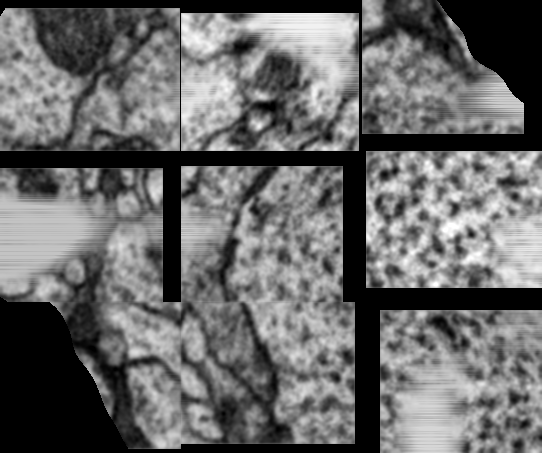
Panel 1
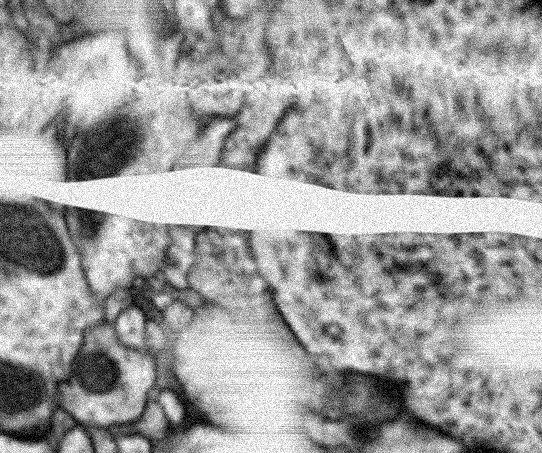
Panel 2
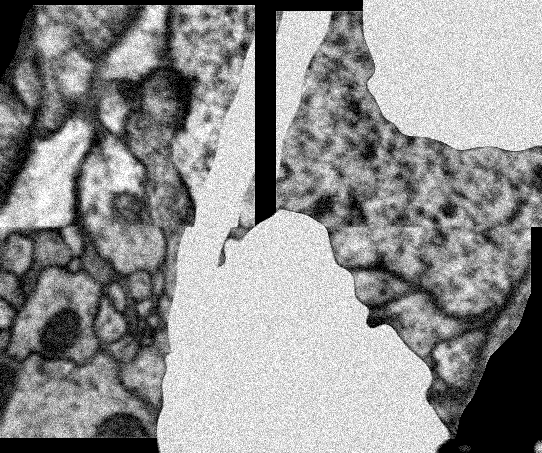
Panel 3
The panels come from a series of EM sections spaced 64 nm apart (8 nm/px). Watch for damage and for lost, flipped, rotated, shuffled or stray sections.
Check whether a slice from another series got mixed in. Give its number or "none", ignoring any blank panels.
none

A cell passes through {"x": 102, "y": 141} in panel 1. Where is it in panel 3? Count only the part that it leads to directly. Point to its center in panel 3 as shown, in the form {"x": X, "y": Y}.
{"x": 125, "y": 348}

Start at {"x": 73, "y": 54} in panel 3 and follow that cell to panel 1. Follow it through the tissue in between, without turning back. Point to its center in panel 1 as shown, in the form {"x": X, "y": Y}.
{"x": 203, "y": 418}

